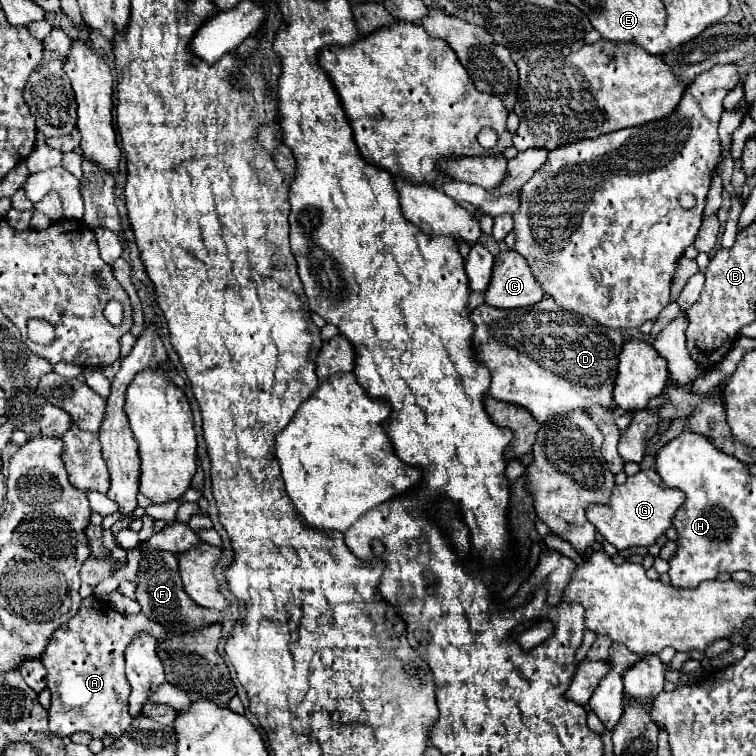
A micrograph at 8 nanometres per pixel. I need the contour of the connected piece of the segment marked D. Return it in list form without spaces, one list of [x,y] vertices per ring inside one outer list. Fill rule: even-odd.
[[[551,297],[521,309],[497,309],[491,305],[479,305],[475,311],[471,311],[471,319],[475,323],[473,343],[479,349],[479,359],[487,363],[491,371],[489,393],[495,399],[519,403],[521,407],[529,409],[539,423],[547,423],[557,415],[565,417],[575,409],[589,411],[589,407],[595,403],[605,409],[615,405],[613,387],[617,377],[617,357],[623,345],[623,331],[603,327],[591,317],[567,311]]]

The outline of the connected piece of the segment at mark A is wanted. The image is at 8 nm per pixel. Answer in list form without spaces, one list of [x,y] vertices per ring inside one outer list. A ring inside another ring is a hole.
[[[83,599],[79,611],[75,617],[71,617],[65,625],[61,625],[53,637],[49,639],[45,651],[41,653],[41,663],[47,669],[47,687],[51,691],[51,707],[49,707],[49,729],[59,737],[69,737],[75,731],[87,731],[95,739],[103,739],[105,735],[111,735],[113,739],[119,739],[127,727],[131,725],[131,715],[127,711],[127,699],[131,693],[131,687],[125,677],[125,649],[129,643],[135,641],[139,633],[151,633],[157,641],[167,641],[169,633],[159,623],[153,623],[143,613],[139,615],[119,615],[109,603],[103,603],[99,599]]]

